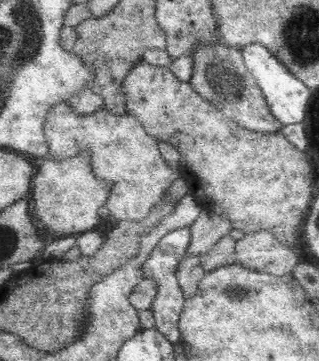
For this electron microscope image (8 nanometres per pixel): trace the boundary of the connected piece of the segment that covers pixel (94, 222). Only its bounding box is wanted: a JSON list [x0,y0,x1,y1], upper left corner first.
[31,150,113,239]

